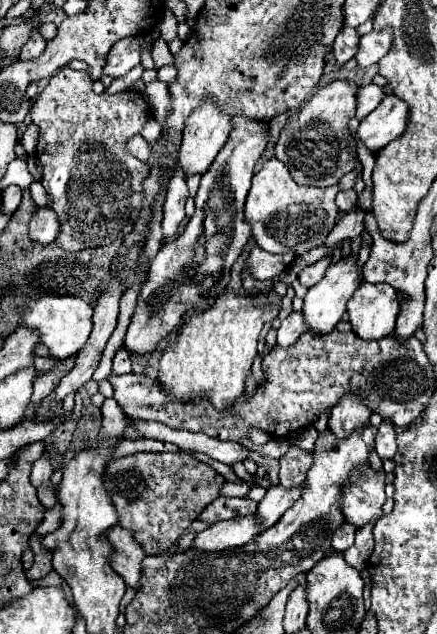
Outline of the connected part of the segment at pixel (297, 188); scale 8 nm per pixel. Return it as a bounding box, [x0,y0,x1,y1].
[245,159,339,255]

